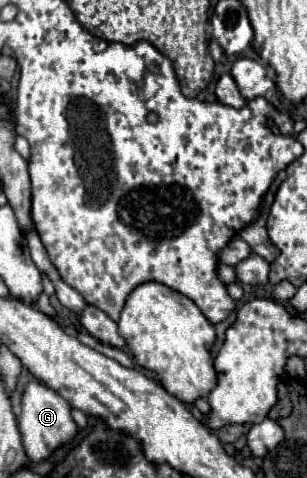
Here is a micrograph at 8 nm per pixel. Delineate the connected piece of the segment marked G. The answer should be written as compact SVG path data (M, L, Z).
M31 380L25 386L25 392L21 396L21 414L19 414L19 432L23 432L23 448L31 462L45 460L55 448L69 442L75 432L77 424L71 418L71 406L69 402L51 390L49 386L41 384L39 380Z

